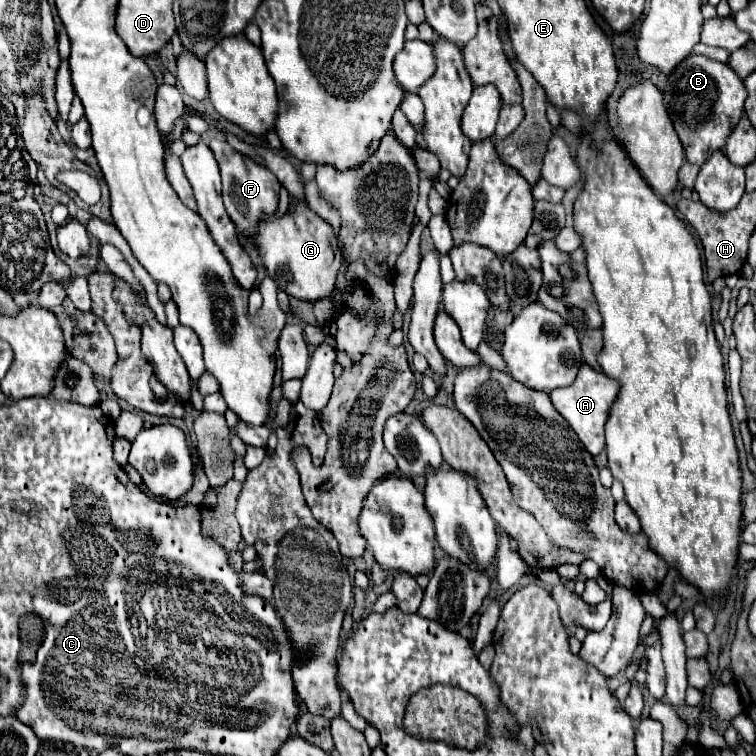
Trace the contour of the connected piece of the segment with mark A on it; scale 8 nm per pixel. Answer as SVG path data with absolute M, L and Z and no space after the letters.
M587 363L581 365L577 379L569 385L569 387L559 387L549 391L551 403L553 407L565 417L565 421L571 425L571 429L577 433L577 437L581 439L581 443L585 445L585 449L595 457L601 453L601 449L605 447L605 435L603 435L603 425L609 413L609 407L613 405L613 401L617 399L619 393L619 383L611 377L607 377L601 371L591 369Z

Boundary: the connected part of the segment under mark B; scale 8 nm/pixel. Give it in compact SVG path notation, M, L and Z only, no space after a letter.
M689 55L669 73L663 89L663 103L685 147L687 161L703 165L711 153L723 149L727 137L741 121L745 85L725 63L711 61L703 55Z

